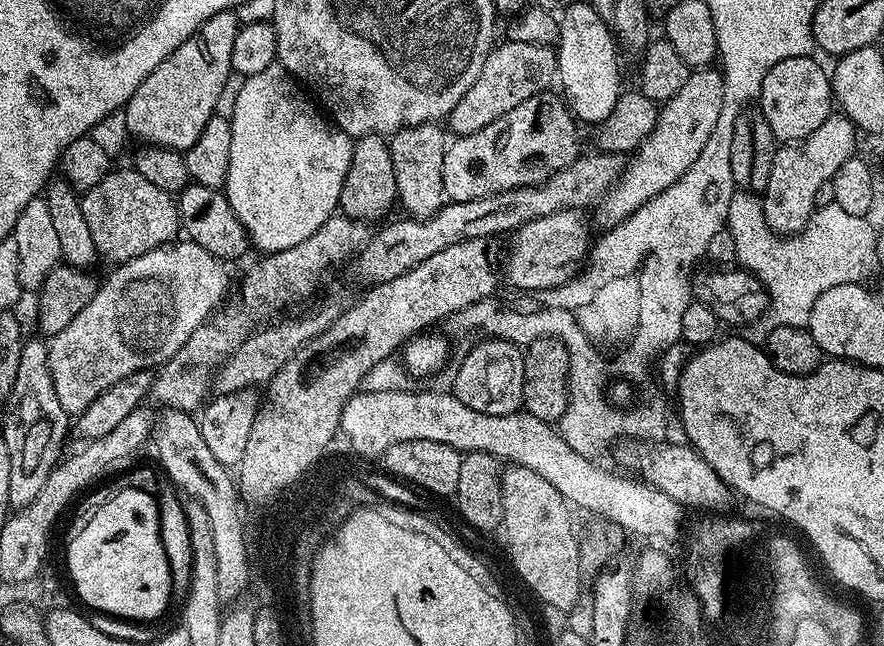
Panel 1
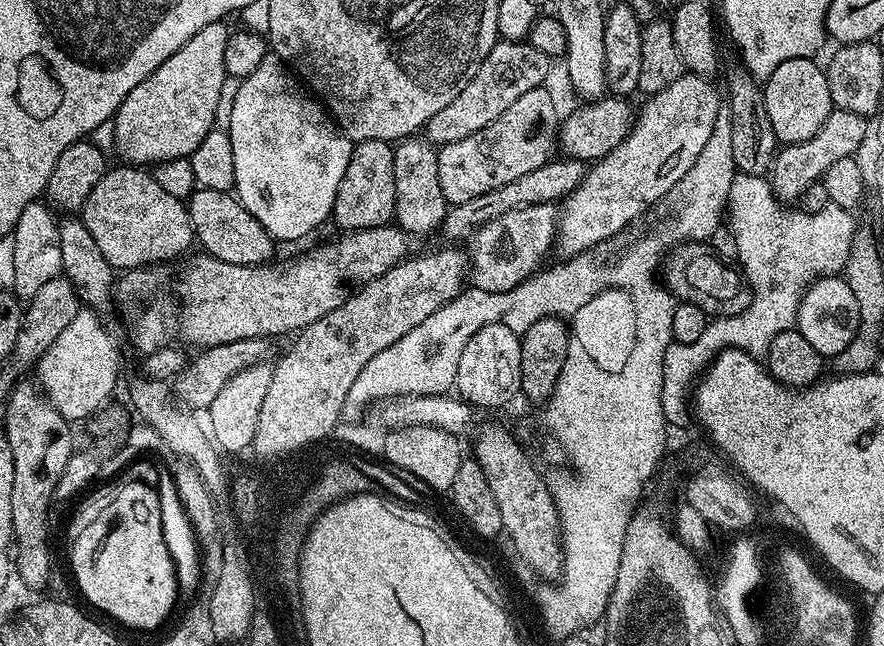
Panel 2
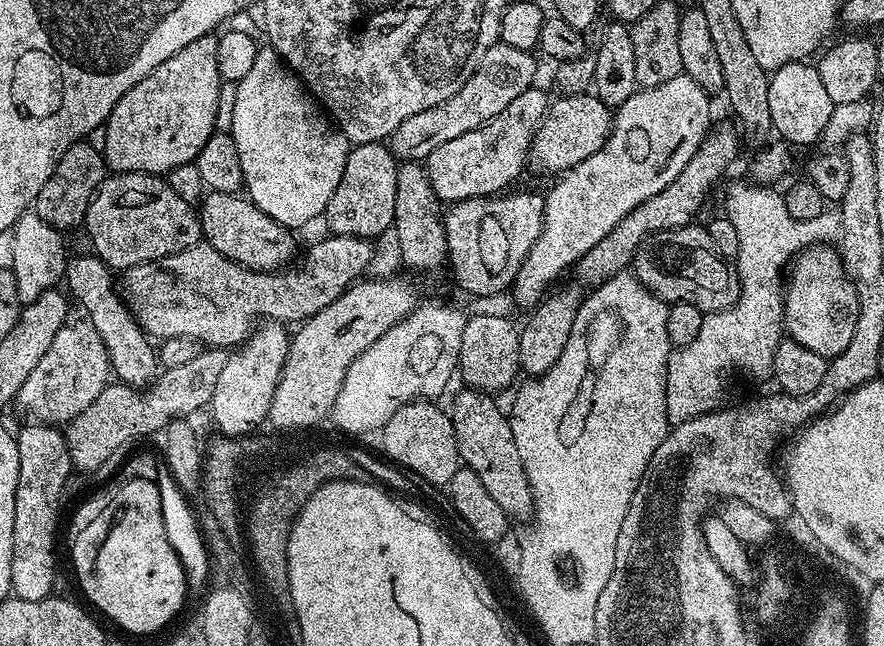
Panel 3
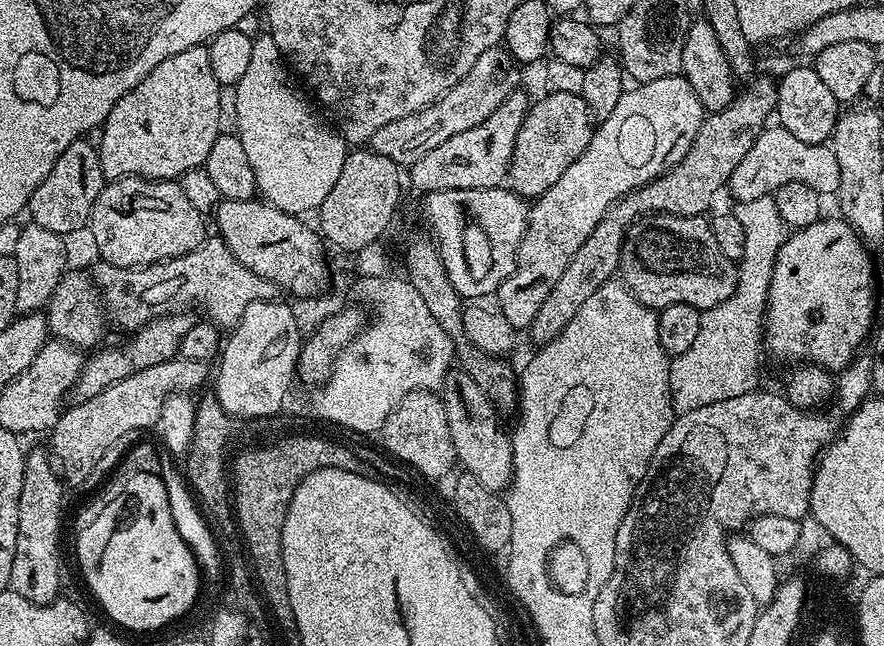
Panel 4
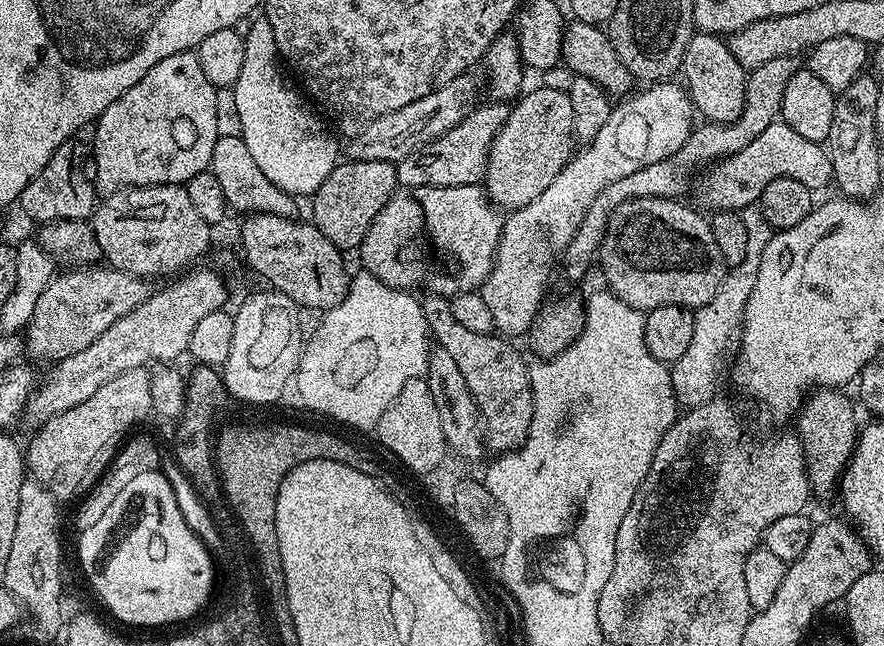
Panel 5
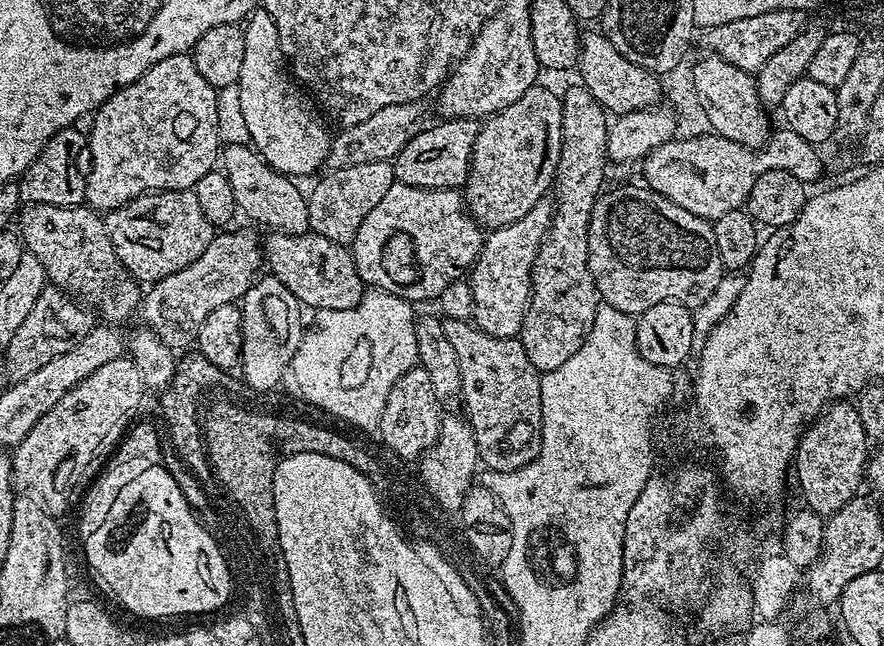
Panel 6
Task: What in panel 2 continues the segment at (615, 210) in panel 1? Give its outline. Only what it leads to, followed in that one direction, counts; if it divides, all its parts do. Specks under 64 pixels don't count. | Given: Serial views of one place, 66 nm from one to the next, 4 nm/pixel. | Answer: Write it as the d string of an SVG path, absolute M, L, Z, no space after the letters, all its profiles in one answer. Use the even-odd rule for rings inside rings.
M685 74L643 103L648 112L641 107L638 114L648 116L648 120L644 120L644 124L638 124L640 132L631 129L624 143L619 144L602 159L595 161L585 173L579 186L561 203L554 245L557 254L559 252L560 255L570 258L600 242L608 241L644 213L648 206L667 197L673 186L685 176L686 170L694 166L694 162L702 154L702 146L706 146L706 141L710 139L716 120L722 116L720 96L712 83L709 77L697 76L696 79L690 80Z

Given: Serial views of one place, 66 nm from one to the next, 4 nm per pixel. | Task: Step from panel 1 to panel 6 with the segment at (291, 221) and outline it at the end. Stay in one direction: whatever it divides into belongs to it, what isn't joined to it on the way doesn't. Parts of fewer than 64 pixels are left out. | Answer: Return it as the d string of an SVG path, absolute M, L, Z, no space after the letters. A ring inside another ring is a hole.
M261 6L249 14L242 27L242 74L238 74L235 86L238 99L242 102L242 115L246 117L246 130L251 147L274 171L284 176L299 178L298 176L308 176L311 172L319 173L328 158L329 125L322 119L305 89L297 83L286 67L274 18L270 18L268 11Z

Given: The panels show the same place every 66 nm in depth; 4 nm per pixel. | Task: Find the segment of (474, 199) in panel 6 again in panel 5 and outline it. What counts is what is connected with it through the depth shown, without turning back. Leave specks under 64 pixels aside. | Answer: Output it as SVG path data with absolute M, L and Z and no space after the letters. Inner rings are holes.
M561 87L527 92L511 105L508 120L494 138L488 168L484 171L482 184L488 199L501 210L523 208L532 202L546 186L550 186L574 155L574 110L567 91Z

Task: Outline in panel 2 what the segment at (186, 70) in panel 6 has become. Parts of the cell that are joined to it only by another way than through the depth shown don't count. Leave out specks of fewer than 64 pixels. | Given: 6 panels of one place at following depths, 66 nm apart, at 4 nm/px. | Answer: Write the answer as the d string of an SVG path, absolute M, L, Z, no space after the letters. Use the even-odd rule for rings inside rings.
M210 22L210 26L202 26L178 54L170 54L150 78L138 82L130 94L122 102L114 117L114 138L116 152L124 155L129 165L155 166L163 160L183 160L191 156L199 143L206 138L216 123L218 98L222 91L222 82L228 77L226 70L226 42L230 31L224 22Z

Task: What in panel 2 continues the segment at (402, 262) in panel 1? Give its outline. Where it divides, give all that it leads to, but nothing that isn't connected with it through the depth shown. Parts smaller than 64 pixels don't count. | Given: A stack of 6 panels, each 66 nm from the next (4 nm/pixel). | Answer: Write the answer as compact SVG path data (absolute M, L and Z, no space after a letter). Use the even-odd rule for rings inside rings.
M553 158L548 163L538 166L538 170L530 174L522 174L522 178L514 178L514 182L506 182L506 186L498 186L498 190L490 190L490 194L478 194L478 198L470 198L470 202L451 205L444 216L443 235L446 234L452 239L449 241L460 242L471 236L486 222L515 208L525 208L535 204L556 204L563 201L579 186L585 173L585 161L575 158ZM385 226L383 228L363 228L357 232L344 232L341 240L332 240L329 244L320 244L317 248L309 250L305 256L300 256L297 260L292 260L289 264L280 264L277 268L268 268L272 266L249 266L246 264L231 264L230 262L222 262L218 258L207 254L199 254L184 269L181 270L180 276L178 272L178 332L182 337L185 336L192 344L197 344L197 349L203 350L213 348L214 346L222 346L230 342L238 342L246 338L273 338L272 336L284 336L295 334L300 329L310 326L314 322L318 322L318 318L322 318L326 314L330 314L330 310L338 310L338 306L342 306L342 302L346 302L355 294L362 286L366 286L370 282L374 282L378 278L382 278L382 274L386 274L386 270L390 270L394 266L398 266L403 260L409 259L408 243L410 237L398 226Z

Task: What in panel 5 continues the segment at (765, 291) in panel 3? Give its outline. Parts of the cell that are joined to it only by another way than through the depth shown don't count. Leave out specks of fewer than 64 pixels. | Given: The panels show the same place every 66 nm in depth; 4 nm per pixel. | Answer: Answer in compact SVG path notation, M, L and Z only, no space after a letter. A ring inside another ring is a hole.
M759 207L743 209L740 217L742 222L746 222L746 238L750 238L750 246L746 246L746 258L731 265L722 286L718 286L718 294L714 294L708 304L695 309L694 338L690 338L686 354L682 354L682 358L678 358L670 368L676 403L685 409L697 408L717 399L719 392L716 391L719 390L720 383L726 380L726 373L730 368L730 353L737 347L742 336L746 302L750 302L750 294L754 294L754 282L758 282L760 259L764 257L766 246L774 235L774 229L768 224Z

